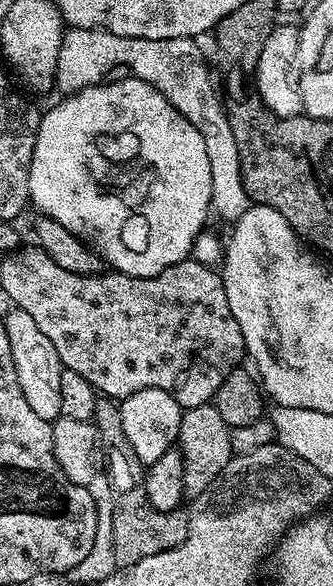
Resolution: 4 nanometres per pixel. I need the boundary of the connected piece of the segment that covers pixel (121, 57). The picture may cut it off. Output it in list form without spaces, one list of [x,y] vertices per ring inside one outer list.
[[[71,27],[63,33],[61,53],[55,70],[55,87],[57,91],[60,91],[58,93],[60,96],[75,95],[81,89],[91,87],[94,83],[104,82],[106,73],[113,68],[113,65],[127,65],[134,78],[144,79],[146,83],[158,89],[190,121],[193,129],[201,133],[201,138],[205,140],[205,153],[209,156],[209,177],[213,177],[211,211],[219,214],[223,219],[234,221],[241,218],[249,206],[245,185],[241,181],[241,161],[237,153],[237,141],[233,141],[233,129],[229,129],[225,103],[217,90],[216,80],[215,83],[211,80],[211,71],[207,68],[206,61],[203,60],[203,51],[195,43],[198,42],[194,38],[130,39],[93,27]]]

